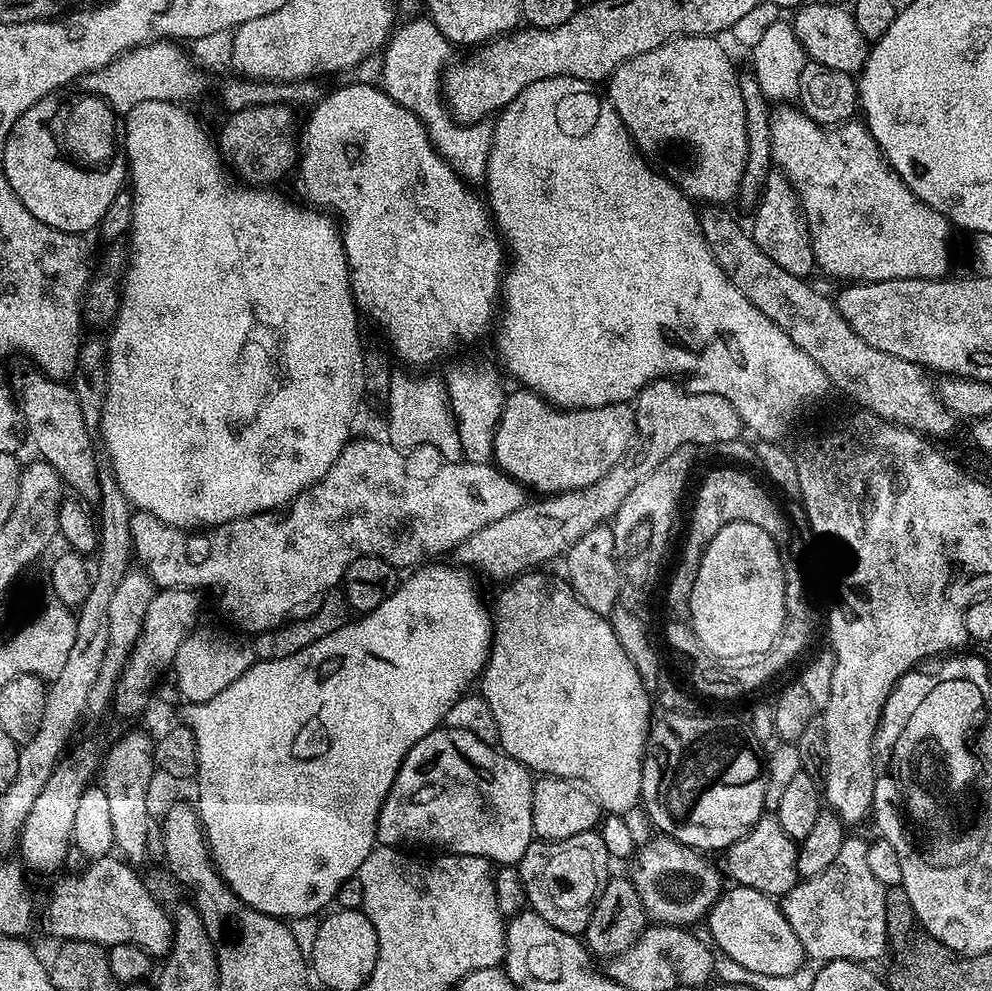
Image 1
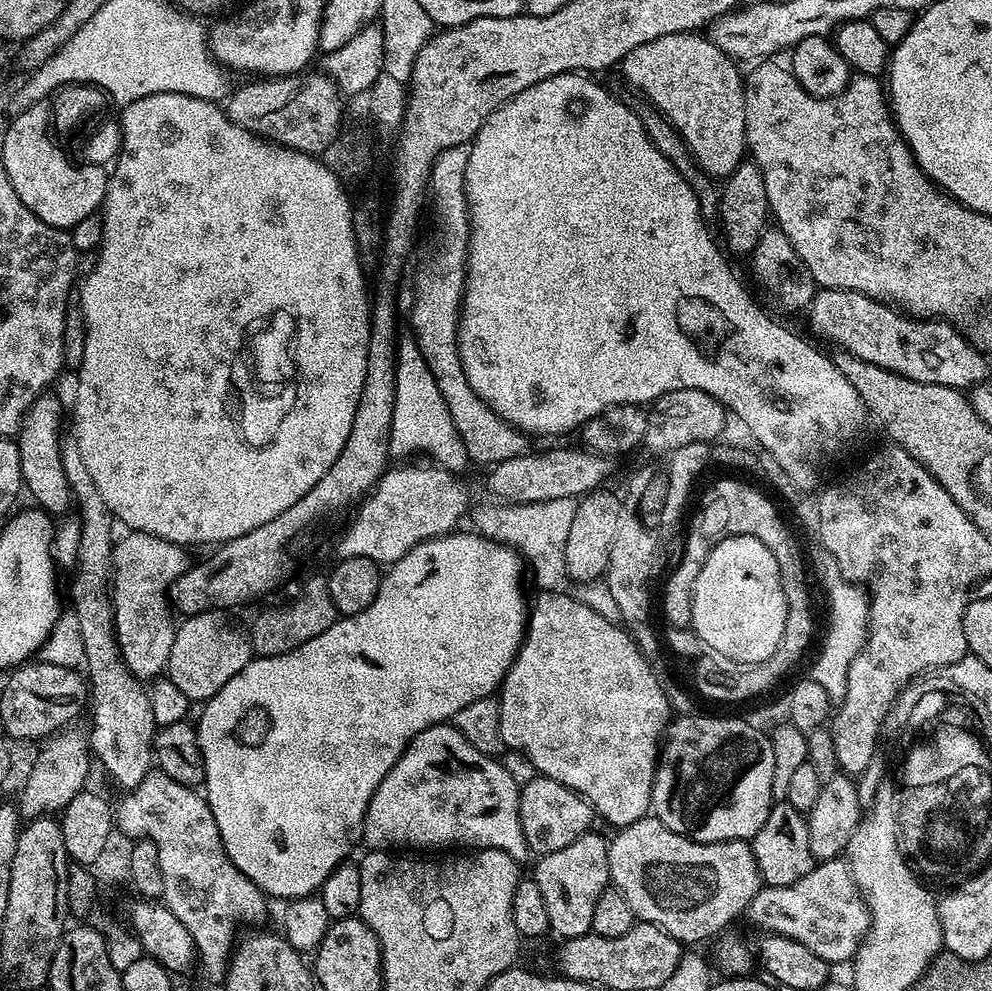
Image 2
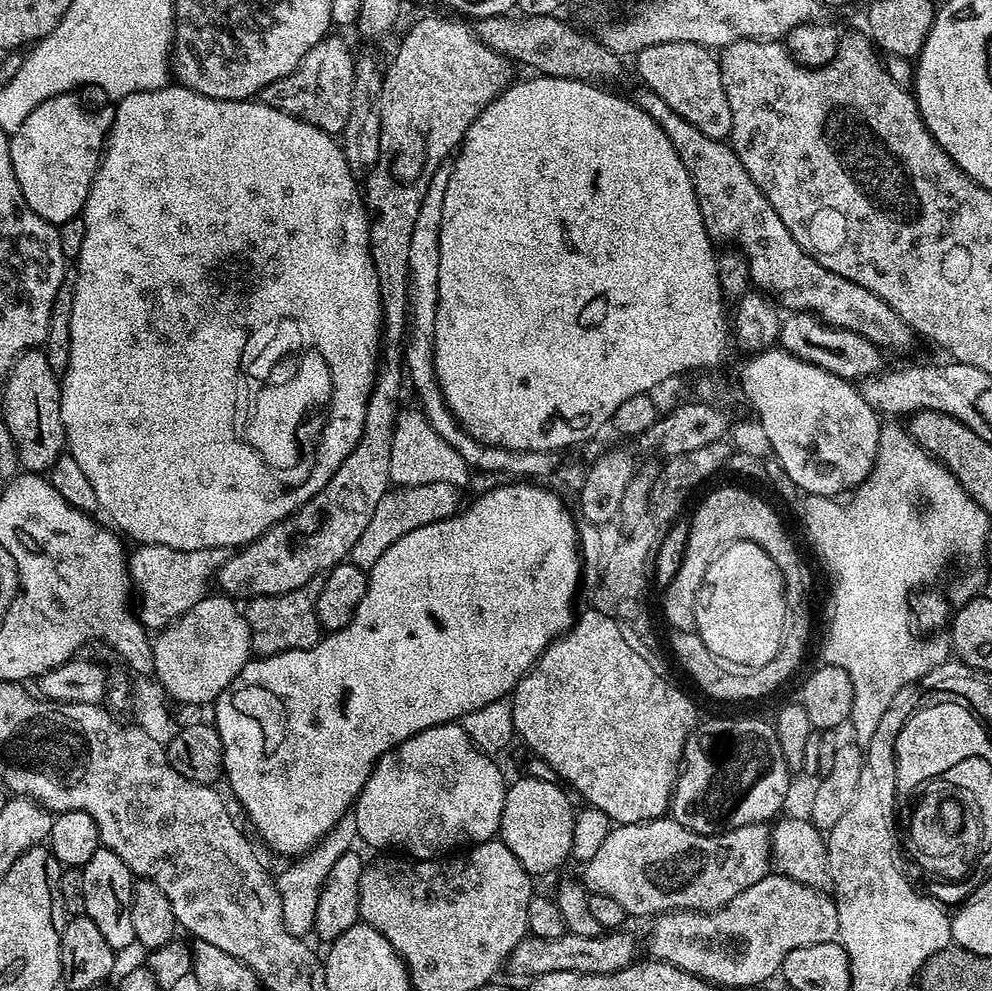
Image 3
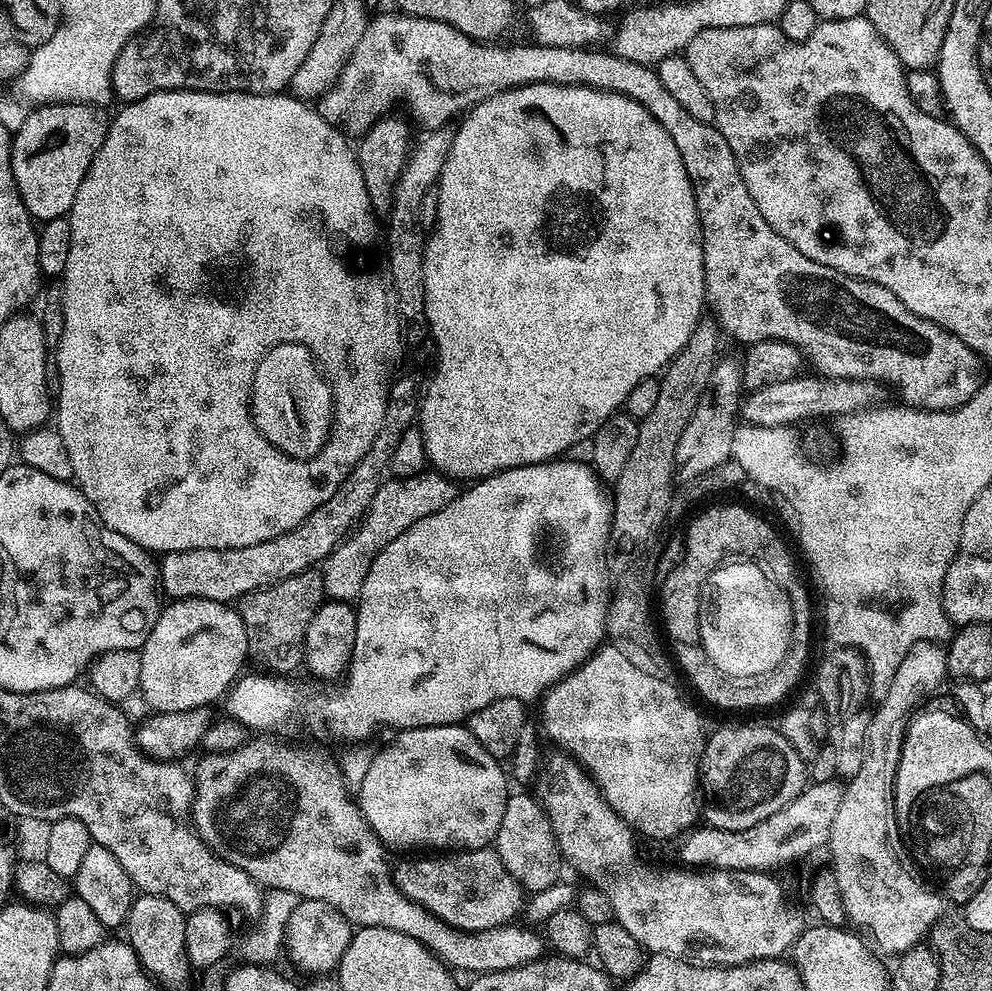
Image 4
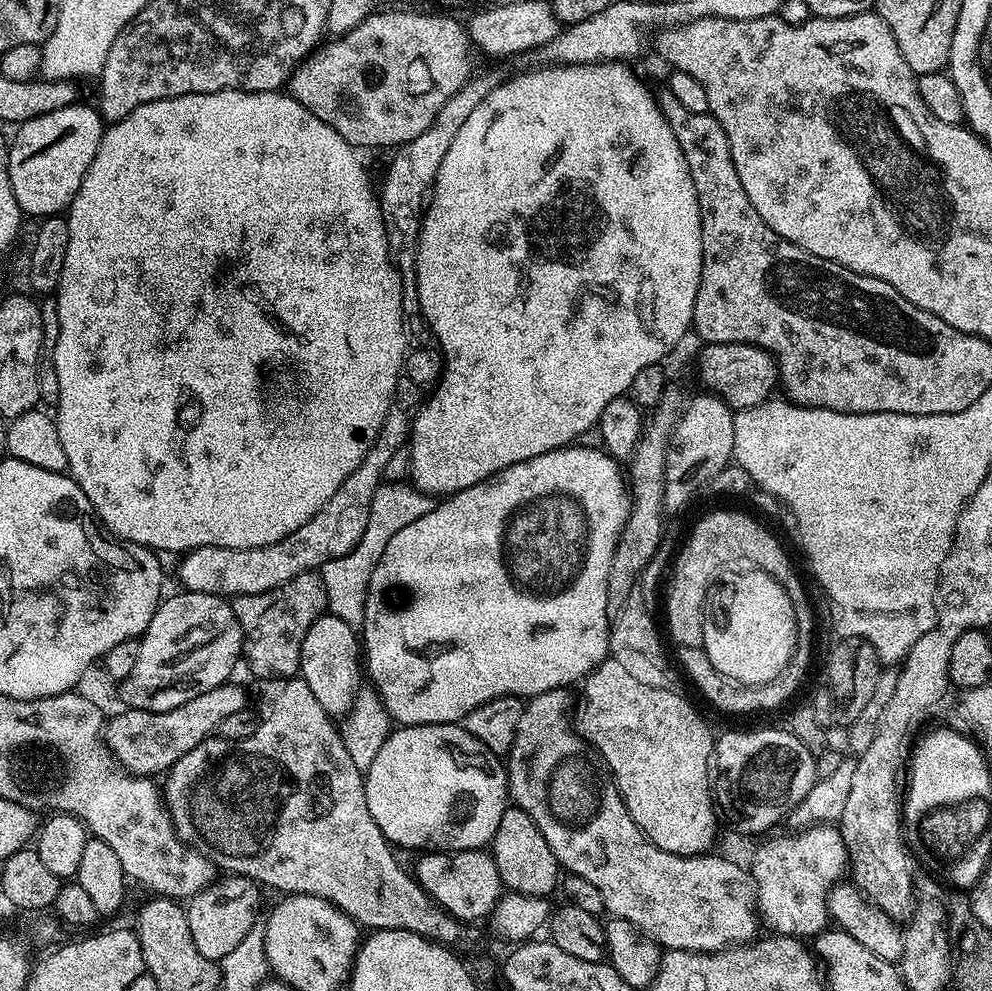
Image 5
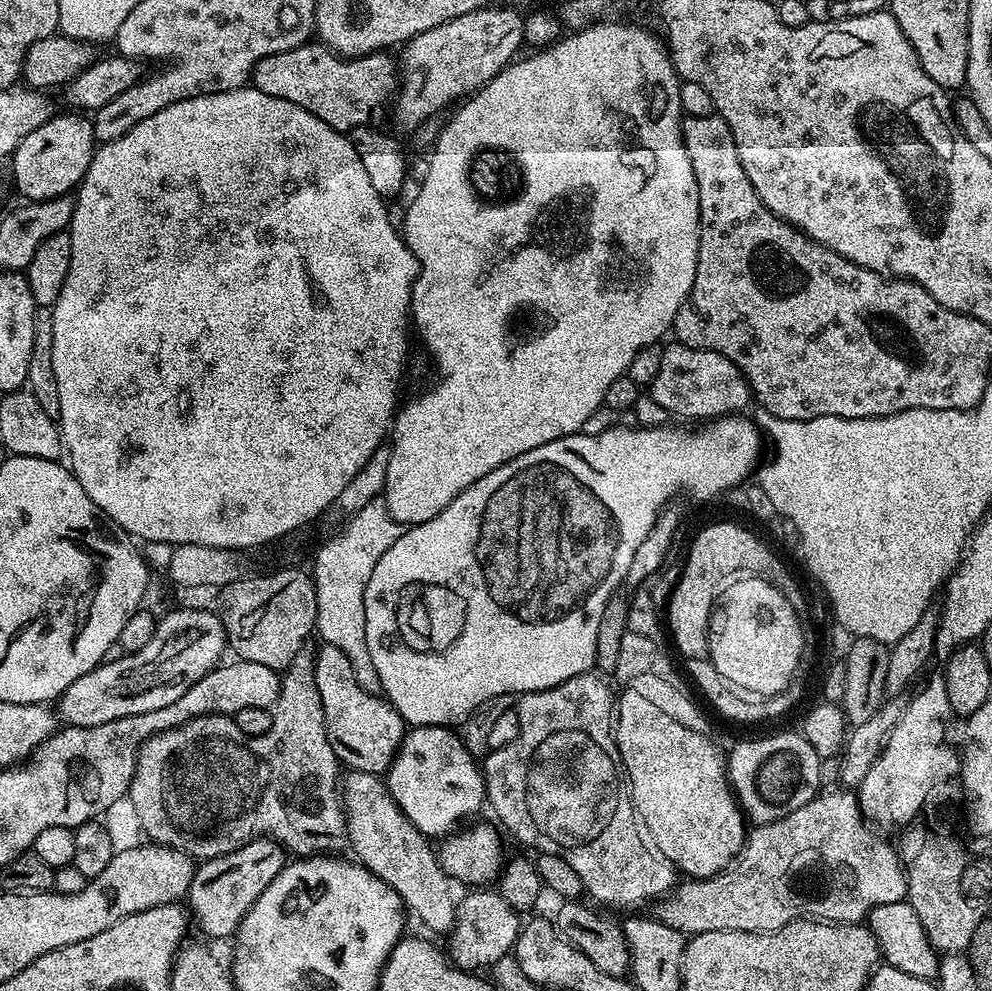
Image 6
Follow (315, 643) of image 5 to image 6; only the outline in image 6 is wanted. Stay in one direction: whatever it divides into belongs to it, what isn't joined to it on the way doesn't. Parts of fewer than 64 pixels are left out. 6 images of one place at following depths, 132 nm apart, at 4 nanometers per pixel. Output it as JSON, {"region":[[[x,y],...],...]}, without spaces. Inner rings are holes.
{"region":[[[321,643],[320,649],[314,652],[316,657],[316,681],[318,682],[318,694],[322,698],[322,710],[324,711],[324,725],[328,731],[328,740],[341,765],[347,766],[353,772],[387,773],[396,751],[404,741],[406,725],[404,719],[398,714],[398,710],[388,703],[383,695],[367,692],[358,686],[354,678],[354,670],[350,666],[346,654],[338,646]]]}

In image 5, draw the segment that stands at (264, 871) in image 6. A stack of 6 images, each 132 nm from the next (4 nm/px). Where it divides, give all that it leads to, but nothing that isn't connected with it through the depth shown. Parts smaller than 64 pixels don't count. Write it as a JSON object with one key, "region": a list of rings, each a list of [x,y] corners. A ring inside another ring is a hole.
{"region":[[[230,874],[222,878],[211,881],[203,890],[196,892],[185,907],[194,944],[203,956],[215,962],[230,954],[255,927],[256,908],[260,900],[259,887],[247,877]]]}

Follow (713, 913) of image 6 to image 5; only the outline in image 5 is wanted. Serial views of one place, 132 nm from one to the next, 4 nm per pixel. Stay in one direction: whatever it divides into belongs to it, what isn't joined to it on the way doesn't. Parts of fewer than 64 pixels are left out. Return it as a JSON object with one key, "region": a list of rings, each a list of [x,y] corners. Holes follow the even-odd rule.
{"region":[[[820,822],[816,828],[804,828],[793,836],[776,836],[768,840],[752,856],[750,880],[754,885],[754,904],[759,919],[778,936],[815,938],[829,927],[828,895],[837,884],[845,879],[849,871],[848,851],[839,827],[828,822]]]}

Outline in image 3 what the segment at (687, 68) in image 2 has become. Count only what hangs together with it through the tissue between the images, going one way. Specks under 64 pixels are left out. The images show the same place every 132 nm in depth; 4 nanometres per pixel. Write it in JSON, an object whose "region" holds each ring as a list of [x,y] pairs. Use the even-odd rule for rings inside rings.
{"region":[[[662,42],[636,53],[634,63],[644,79],[643,87],[658,94],[674,114],[682,114],[690,126],[698,126],[710,138],[727,141],[731,137],[730,102],[726,102],[726,90],[722,90],[720,61],[709,49],[694,42]]]}

